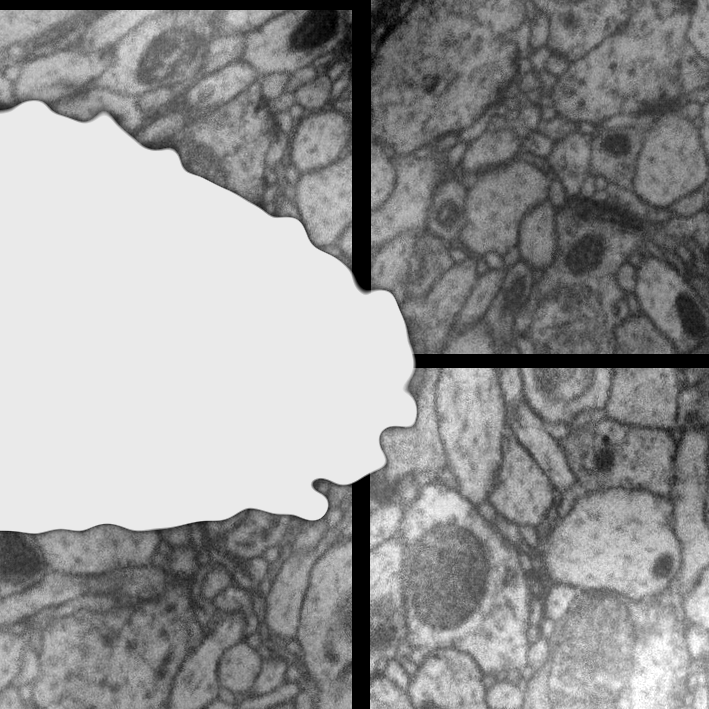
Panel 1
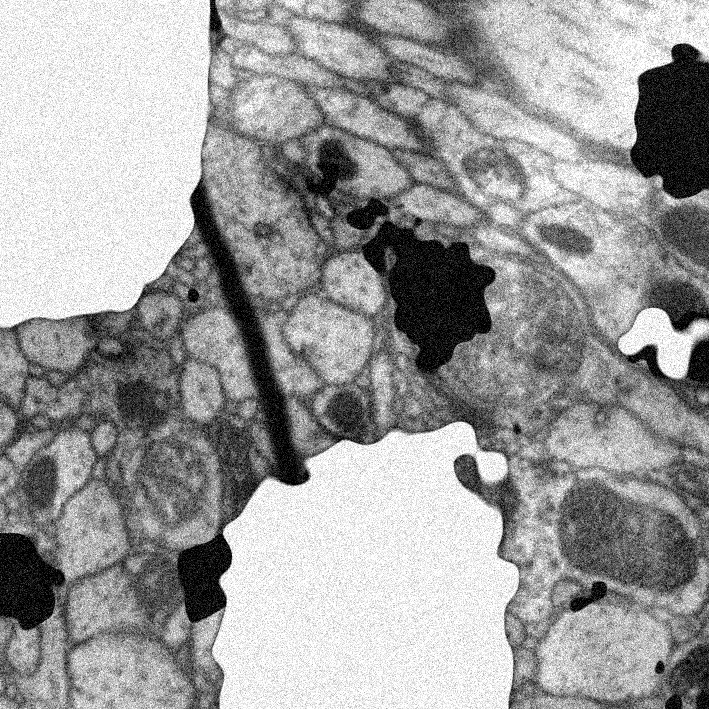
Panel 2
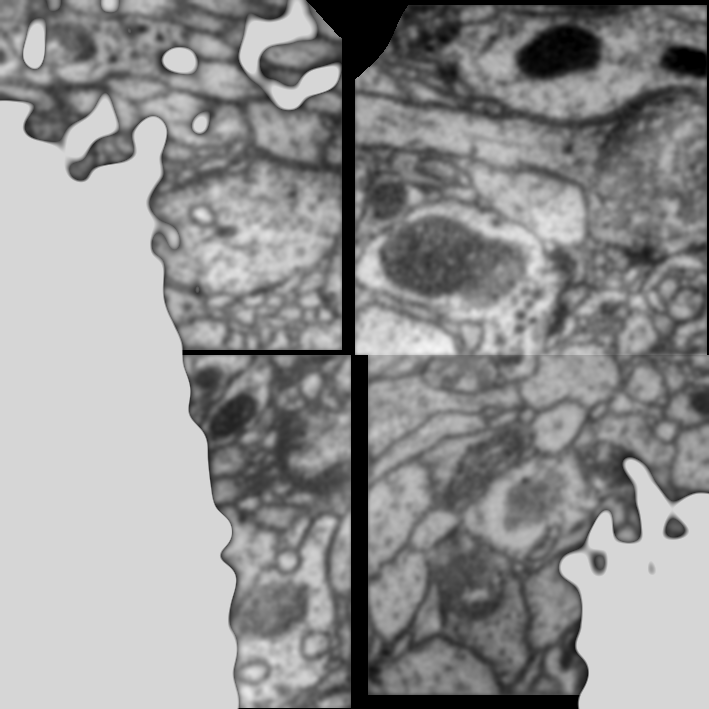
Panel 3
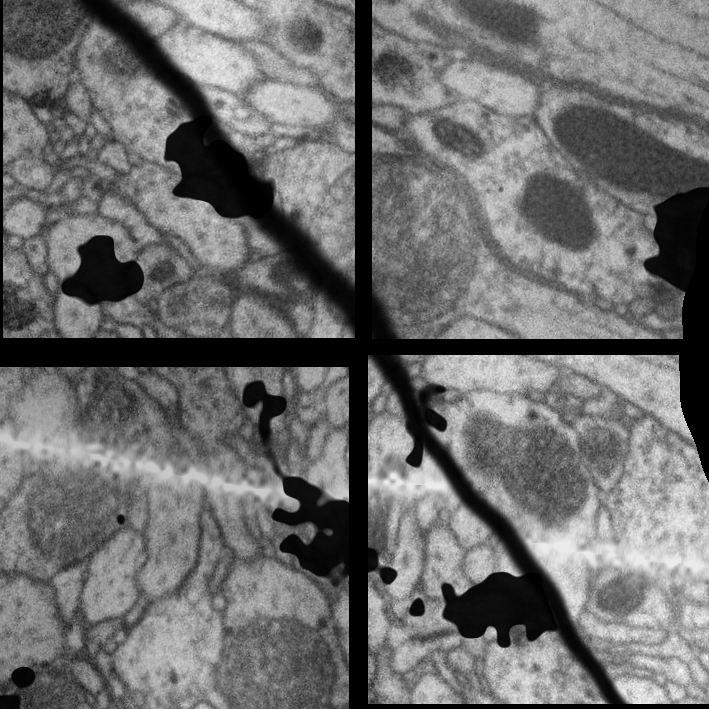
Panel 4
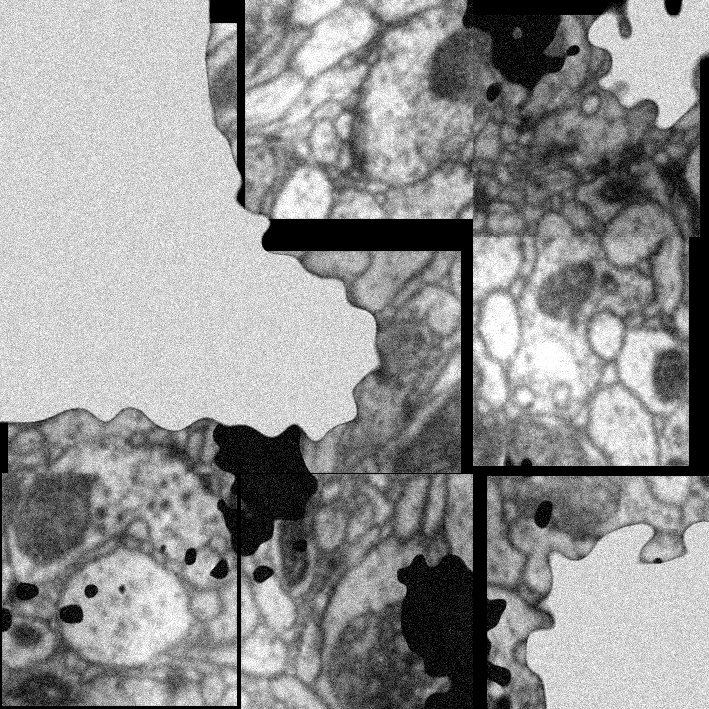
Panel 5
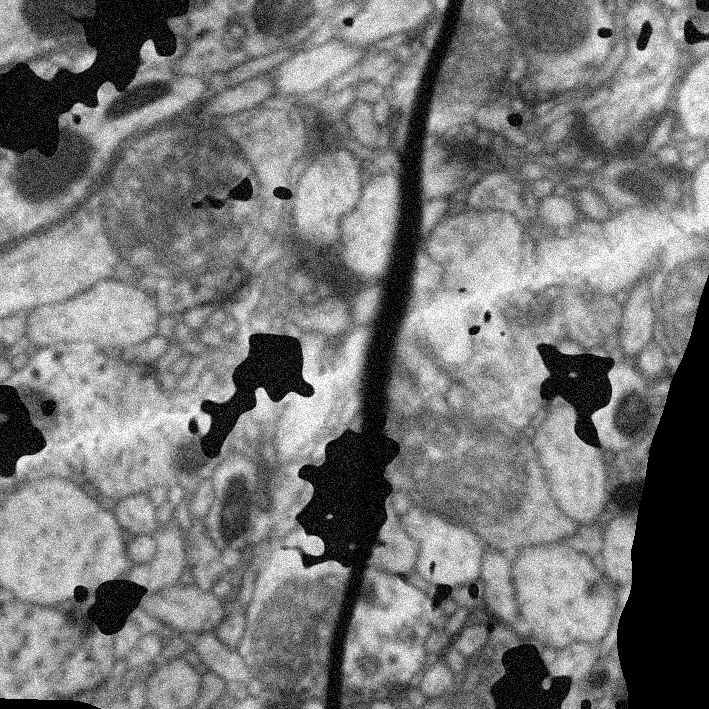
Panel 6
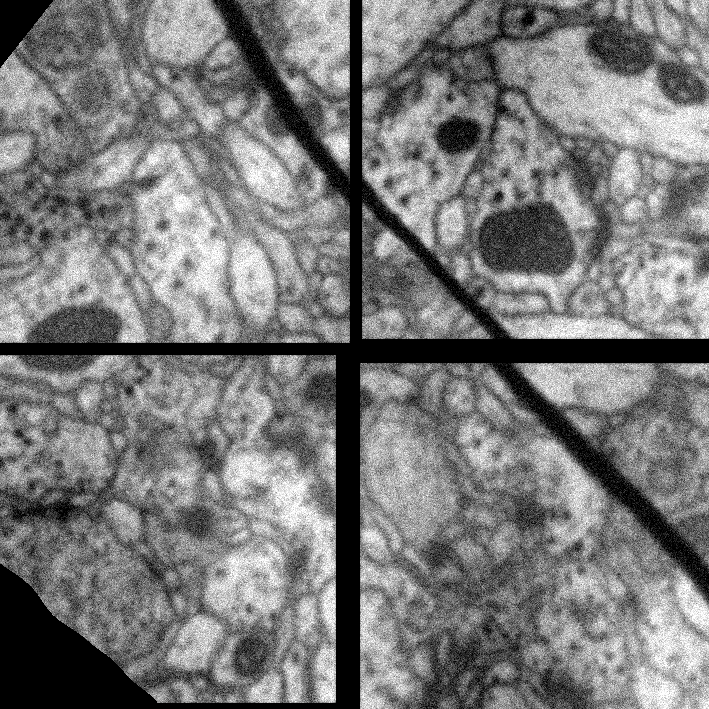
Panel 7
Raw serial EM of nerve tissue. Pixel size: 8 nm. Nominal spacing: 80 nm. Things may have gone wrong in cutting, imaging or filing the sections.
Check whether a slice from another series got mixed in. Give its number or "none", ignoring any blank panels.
7

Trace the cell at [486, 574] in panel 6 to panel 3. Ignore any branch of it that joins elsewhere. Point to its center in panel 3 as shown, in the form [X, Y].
[426, 623]

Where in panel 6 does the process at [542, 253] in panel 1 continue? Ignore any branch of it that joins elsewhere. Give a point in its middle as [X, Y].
[447, 325]

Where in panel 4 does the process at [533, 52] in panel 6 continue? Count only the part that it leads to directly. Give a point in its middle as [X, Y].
[29, 20]

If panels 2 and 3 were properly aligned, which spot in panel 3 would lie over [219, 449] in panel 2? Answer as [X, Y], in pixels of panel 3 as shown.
[514, 451]

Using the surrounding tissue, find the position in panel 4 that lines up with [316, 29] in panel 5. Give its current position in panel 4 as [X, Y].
[212, 39]

